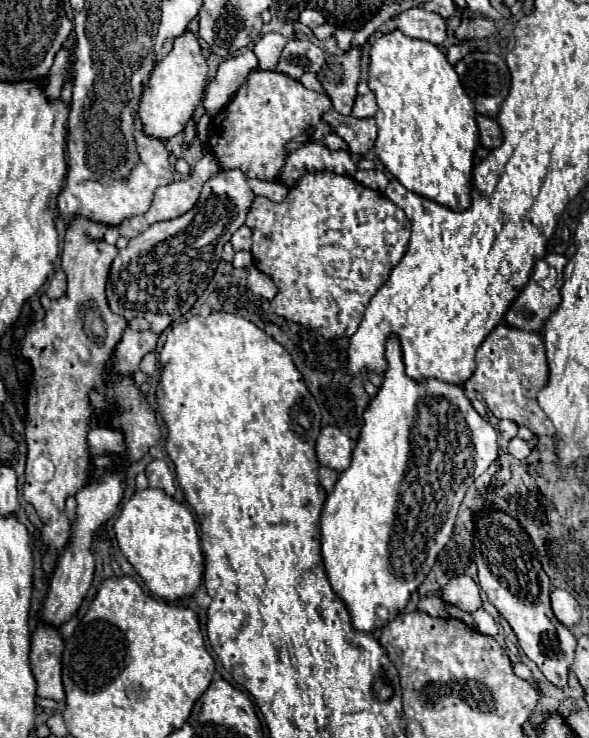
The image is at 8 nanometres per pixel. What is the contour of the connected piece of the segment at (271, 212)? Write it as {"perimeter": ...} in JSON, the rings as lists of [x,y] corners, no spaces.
{"perimeter":[[[330,172],[306,174],[280,204],[260,196],[254,198],[246,226],[252,230],[252,256],[256,268],[270,276],[280,290],[270,302],[272,310],[286,320],[318,330],[324,338],[342,338],[356,332],[366,304],[390,278],[390,272],[402,260],[410,238],[408,218],[386,196],[362,186],[350,176]]]}

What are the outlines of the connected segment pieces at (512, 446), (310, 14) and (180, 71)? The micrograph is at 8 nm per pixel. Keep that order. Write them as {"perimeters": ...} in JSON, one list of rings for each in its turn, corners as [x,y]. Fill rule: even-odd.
{"perimeters":[[[[512,438],[510,442],[508,442],[508,452],[514,456],[514,458],[526,458],[528,454],[530,454],[530,448],[528,448],[528,444],[522,440],[522,438]]],[[[306,8],[306,10],[300,14],[300,22],[306,24],[308,28],[318,28],[318,26],[324,24],[324,16],[322,16],[320,12],[316,12],[316,10]]],[[[186,30],[182,36],[174,40],[172,52],[156,64],[150,80],[144,86],[142,102],[138,110],[138,116],[144,124],[144,134],[158,140],[168,140],[176,136],[178,132],[182,132],[186,126],[186,120],[192,118],[194,110],[198,108],[202,100],[206,82],[208,82],[206,58],[202,56],[198,38],[190,30]]]]}

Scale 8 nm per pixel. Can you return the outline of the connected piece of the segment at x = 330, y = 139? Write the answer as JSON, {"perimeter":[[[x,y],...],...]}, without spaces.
{"perimeter":[[[328,134],[326,138],[324,138],[324,146],[328,148],[328,150],[348,150],[348,146],[346,146],[346,142],[338,136],[338,134]]]}

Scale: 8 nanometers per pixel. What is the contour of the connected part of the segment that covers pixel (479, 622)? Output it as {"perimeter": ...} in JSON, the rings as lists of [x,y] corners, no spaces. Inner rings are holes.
{"perimeter":[[[476,610],[472,616],[474,616],[476,626],[478,626],[478,630],[480,630],[482,634],[492,636],[492,638],[498,636],[498,626],[496,626],[496,622],[494,622],[494,618],[492,618],[490,614],[486,614],[484,610]]]}

